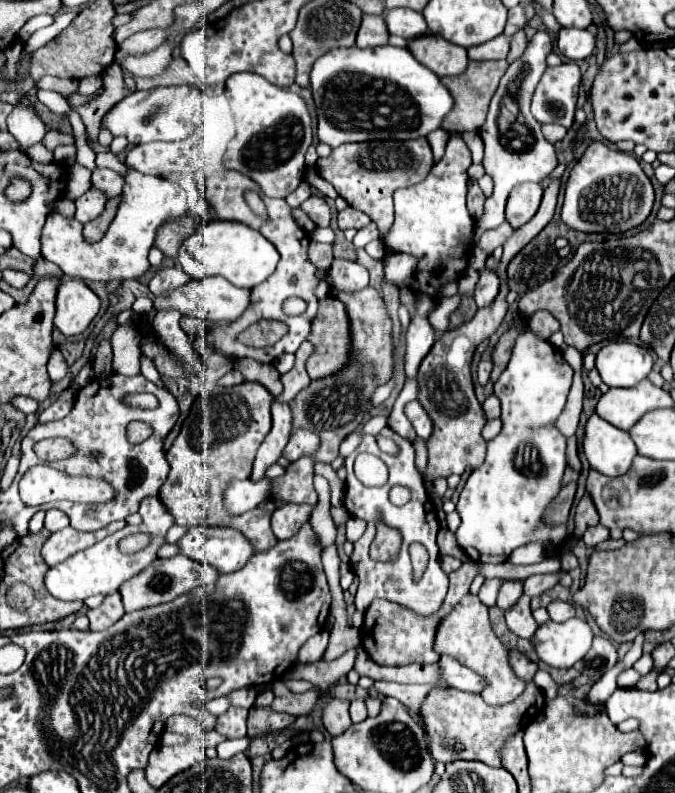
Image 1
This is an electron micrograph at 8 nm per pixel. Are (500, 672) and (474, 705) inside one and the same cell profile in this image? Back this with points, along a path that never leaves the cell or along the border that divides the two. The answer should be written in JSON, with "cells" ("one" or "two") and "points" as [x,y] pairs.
{"cells":"two","points":[[481,694],[485,703],[492,706],[501,706],[512,703],[524,693],[526,682],[517,677],[509,662],[511,650]]}

